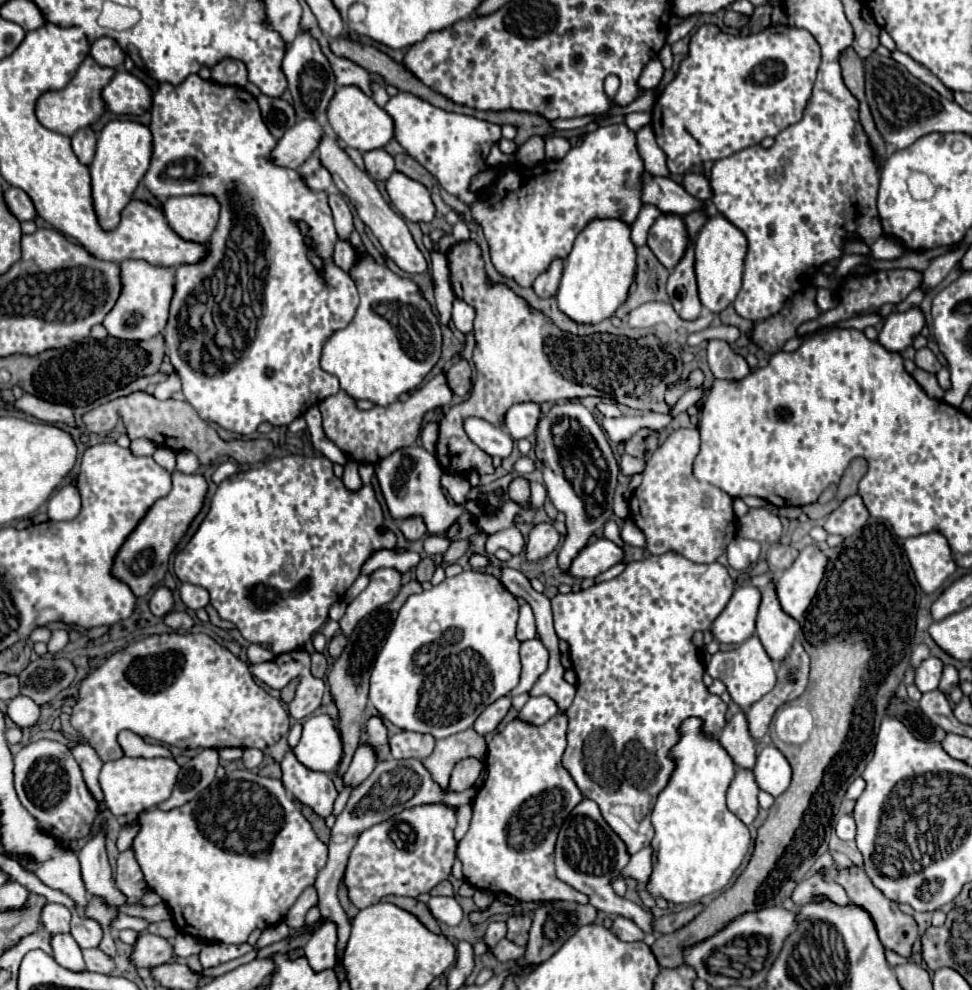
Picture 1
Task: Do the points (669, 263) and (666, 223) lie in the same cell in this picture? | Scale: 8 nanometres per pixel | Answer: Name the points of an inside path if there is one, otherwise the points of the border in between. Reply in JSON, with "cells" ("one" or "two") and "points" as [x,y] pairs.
{"cells":"one","points":[[664,257]]}

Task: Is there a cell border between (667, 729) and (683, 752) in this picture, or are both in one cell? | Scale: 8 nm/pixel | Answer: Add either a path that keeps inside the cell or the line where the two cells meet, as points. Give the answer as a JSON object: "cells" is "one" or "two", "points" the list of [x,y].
{"cells":"two","points":[[665,787],[676,768],[670,751],[680,740],[680,727],[685,720],[692,717],[699,718],[702,722],[701,730],[703,734],[718,738]]}

